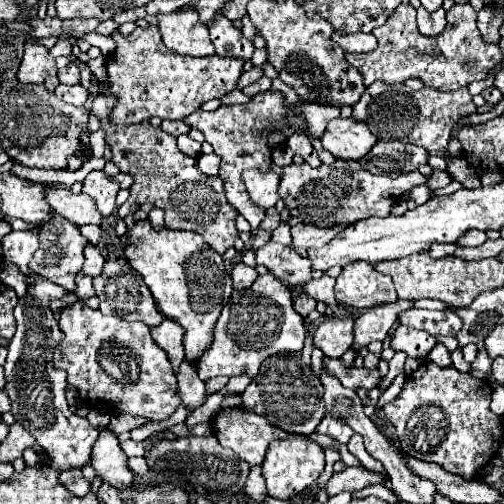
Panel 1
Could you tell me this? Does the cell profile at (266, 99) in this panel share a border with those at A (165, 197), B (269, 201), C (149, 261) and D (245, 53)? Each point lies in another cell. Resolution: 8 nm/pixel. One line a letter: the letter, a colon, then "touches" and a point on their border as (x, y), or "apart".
A: touches (226, 197)
B: touches (246, 187)
C: apart
D: apart

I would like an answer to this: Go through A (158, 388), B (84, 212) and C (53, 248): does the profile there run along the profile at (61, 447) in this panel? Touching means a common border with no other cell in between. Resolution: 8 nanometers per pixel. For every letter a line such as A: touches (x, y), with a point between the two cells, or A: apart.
A: touches (53, 354)
B: apart
C: touches (42, 275)

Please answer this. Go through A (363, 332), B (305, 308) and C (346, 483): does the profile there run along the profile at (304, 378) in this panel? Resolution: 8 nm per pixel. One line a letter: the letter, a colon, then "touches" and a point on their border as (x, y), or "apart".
A: apart
B: apart
C: apart

